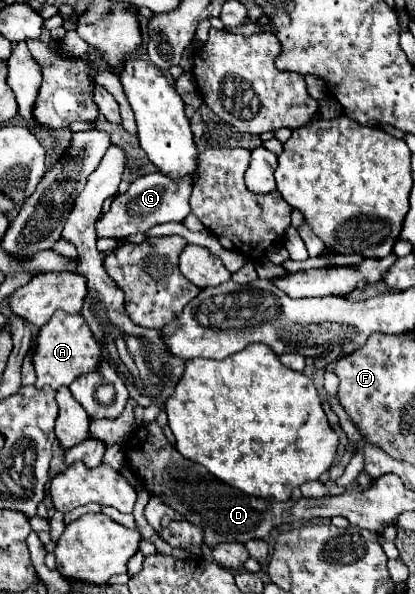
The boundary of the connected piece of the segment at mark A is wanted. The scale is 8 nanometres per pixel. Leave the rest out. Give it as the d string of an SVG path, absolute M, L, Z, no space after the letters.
M56 311L52 319L38 331L34 339L34 371L36 371L36 387L42 389L44 385L50 385L52 389L60 389L64 385L70 385L76 377L92 371L98 367L100 361L100 347L96 339L92 339L92 333L88 331L88 325L80 315L68 315L64 311Z

